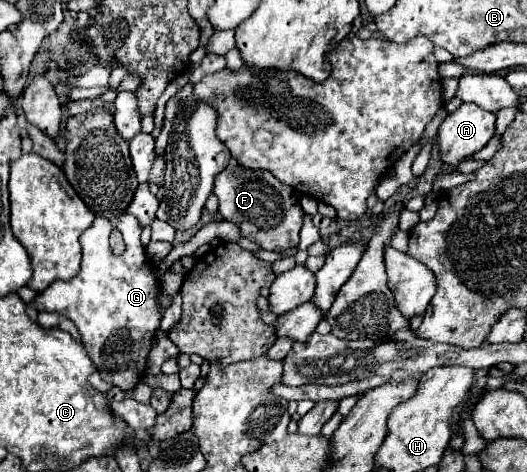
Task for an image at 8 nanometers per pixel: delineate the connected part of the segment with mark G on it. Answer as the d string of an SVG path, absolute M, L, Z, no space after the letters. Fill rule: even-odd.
M123 214L117 222L95 218L95 222L81 234L83 260L79 274L69 282L53 282L53 286L39 292L31 302L39 312L57 312L67 316L77 326L81 342L101 378L125 392L143 378L151 338L165 312L159 280L139 236L141 226L131 214ZM113 226L123 232L125 240L125 252L119 256L109 248L109 232Z

